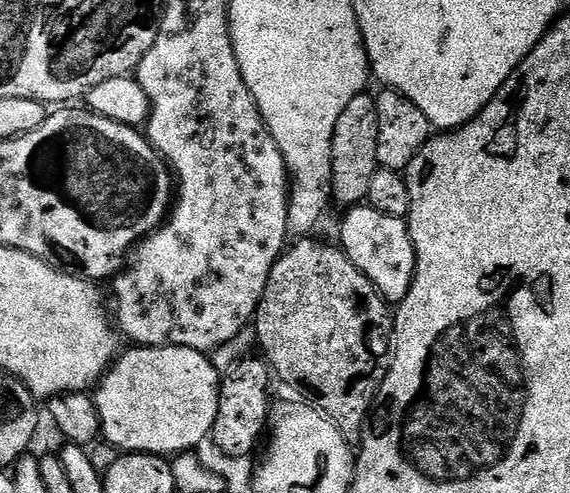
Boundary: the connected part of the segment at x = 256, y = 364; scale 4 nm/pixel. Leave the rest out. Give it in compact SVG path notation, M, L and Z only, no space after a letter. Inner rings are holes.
M258 355L243 358L235 363L233 369L224 373L218 387L218 410L212 440L225 455L250 457L258 440L261 437L263 440L272 417L270 381L272 382L272 370Z

